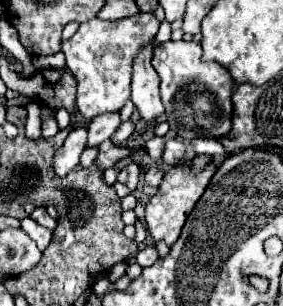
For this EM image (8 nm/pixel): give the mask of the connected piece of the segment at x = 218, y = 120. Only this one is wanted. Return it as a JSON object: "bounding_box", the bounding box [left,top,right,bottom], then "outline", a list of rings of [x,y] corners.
{"bounding_box":[152,41,234,139],"outline":[[[166,41],[156,45],[152,67],[160,75],[160,95],[166,107],[166,117],[170,123],[170,135],[178,135],[182,139],[194,137],[222,137],[230,131],[230,117],[232,117],[232,93],[234,81],[226,75],[226,69],[214,65],[212,61],[206,63],[200,59],[202,49],[196,41]]]}

